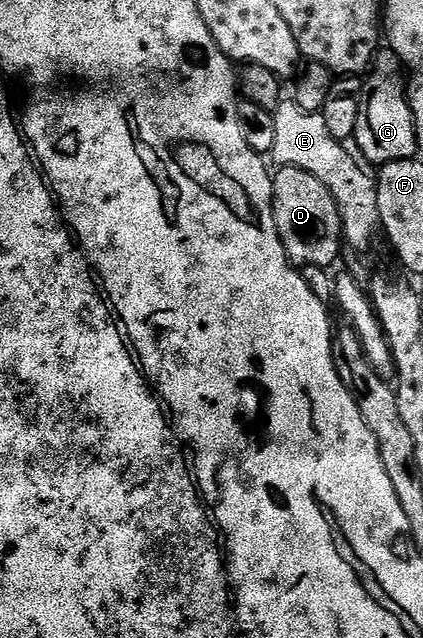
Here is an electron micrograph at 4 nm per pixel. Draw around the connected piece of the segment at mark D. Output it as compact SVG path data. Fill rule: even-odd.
M290 166L277 171L273 176L274 218L286 257L297 269L330 266L337 259L343 240L342 217L339 215L335 197L328 187L310 172Z

